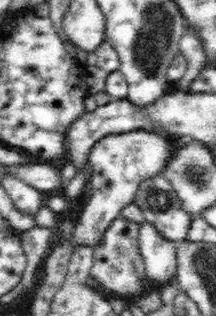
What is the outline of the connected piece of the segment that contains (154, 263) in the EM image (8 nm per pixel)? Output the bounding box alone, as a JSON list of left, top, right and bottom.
[139,222,177,287]

